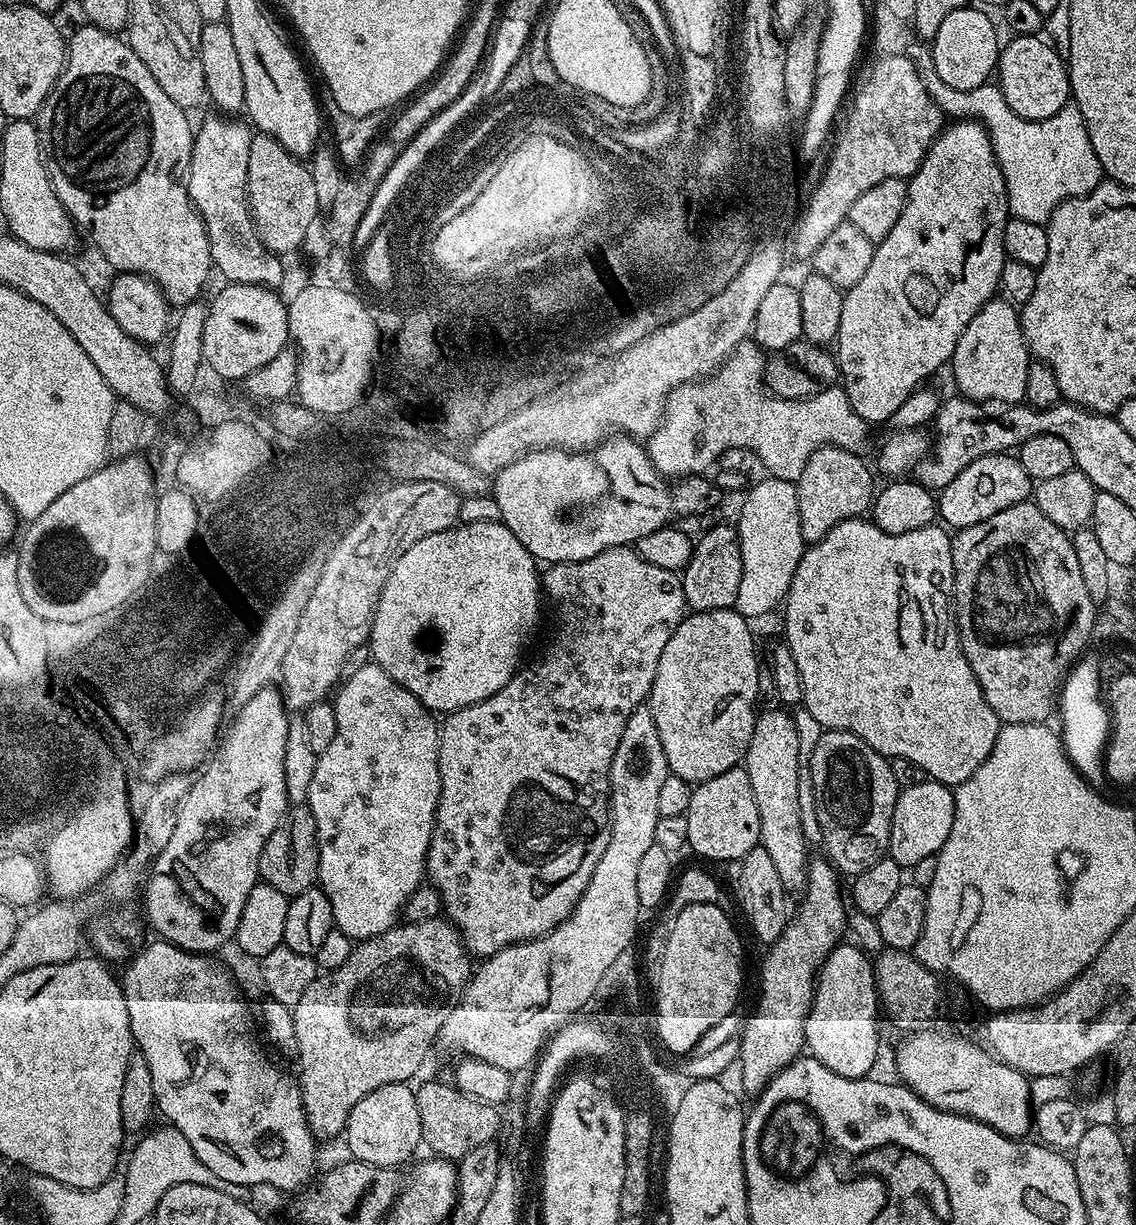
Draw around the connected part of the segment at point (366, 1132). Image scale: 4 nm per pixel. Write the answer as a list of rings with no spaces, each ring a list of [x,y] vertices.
[[[407,1083],[378,1086],[362,1102],[350,1110],[346,1129],[348,1148],[355,1159],[370,1162],[374,1166],[399,1169],[412,1156],[416,1147],[421,1147],[420,1119],[416,1093]]]

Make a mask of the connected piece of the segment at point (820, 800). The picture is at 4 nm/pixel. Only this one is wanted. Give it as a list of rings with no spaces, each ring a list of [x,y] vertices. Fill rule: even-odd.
[[[821,731],[818,746],[812,751],[812,781],[818,824],[822,830],[822,848],[828,851],[827,859],[841,873],[857,876],[862,870],[874,866],[874,862],[885,859],[890,842],[890,826],[894,818],[894,806],[900,796],[901,786],[894,778],[889,757],[875,752],[862,738],[849,732]]]

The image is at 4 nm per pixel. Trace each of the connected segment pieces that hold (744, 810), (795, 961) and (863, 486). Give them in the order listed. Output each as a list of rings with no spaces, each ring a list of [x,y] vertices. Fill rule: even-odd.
[[[737,766],[704,780],[692,789],[690,806],[686,813],[688,848],[708,860],[739,862],[751,848],[760,843],[758,805],[754,802],[754,789],[750,787],[750,774]]]
[[[813,859],[808,865],[808,883],[799,897],[800,905],[795,905],[788,925],[782,930],[780,937],[772,943],[764,956],[764,965],[760,968],[760,997],[756,1000],[756,1009],[748,1021],[744,1020],[739,1033],[741,1044],[740,1061],[743,1069],[744,1091],[755,1098],[773,1078],[805,1051],[804,1027],[808,1011],[812,1008],[812,996],[816,993],[816,982],[820,966],[830,954],[830,950],[845,939],[848,927],[848,911],[846,900],[840,897],[840,884],[836,881],[838,872],[827,859]]]
[[[819,448],[810,454],[802,474],[795,480],[796,493],[798,494],[798,522],[802,530],[802,538],[805,542],[821,540],[834,528],[838,522],[855,520],[863,517],[871,509],[874,499],[874,487],[872,488],[872,472],[868,469],[866,461],[860,457],[859,451],[851,452],[845,448]]]

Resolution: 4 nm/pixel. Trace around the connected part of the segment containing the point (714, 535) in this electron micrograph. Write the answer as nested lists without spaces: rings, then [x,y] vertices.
[[[728,524],[708,528],[692,545],[692,557],[682,573],[684,602],[692,612],[735,609],[738,586],[742,586],[742,546],[740,533]]]

